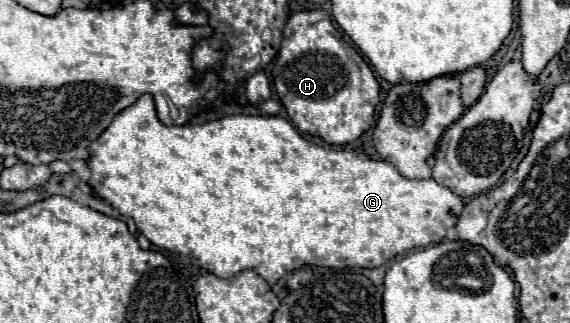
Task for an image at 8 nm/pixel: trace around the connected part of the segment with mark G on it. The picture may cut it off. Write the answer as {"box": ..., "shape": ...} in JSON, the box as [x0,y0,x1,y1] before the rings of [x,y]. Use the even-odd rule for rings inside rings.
{"box":[86,94,464,286],"shape":[[[144,94],[132,106],[124,108],[124,112],[116,114],[112,124],[88,146],[90,158],[86,160],[92,178],[88,180],[94,196],[108,202],[122,216],[134,218],[138,230],[158,248],[164,248],[172,254],[184,256],[194,266],[204,268],[220,278],[232,278],[242,270],[256,270],[270,286],[274,286],[284,274],[304,268],[304,266],[326,266],[326,268],[378,268],[392,260],[394,256],[428,246],[432,242],[440,242],[446,236],[446,230],[452,228],[464,208],[460,196],[440,186],[434,178],[428,180],[408,180],[404,178],[390,162],[372,160],[360,150],[334,150],[330,146],[312,144],[298,134],[298,130],[282,116],[224,116],[218,120],[208,120],[202,124],[184,124],[184,126],[166,126],[156,116],[154,98]]]}

